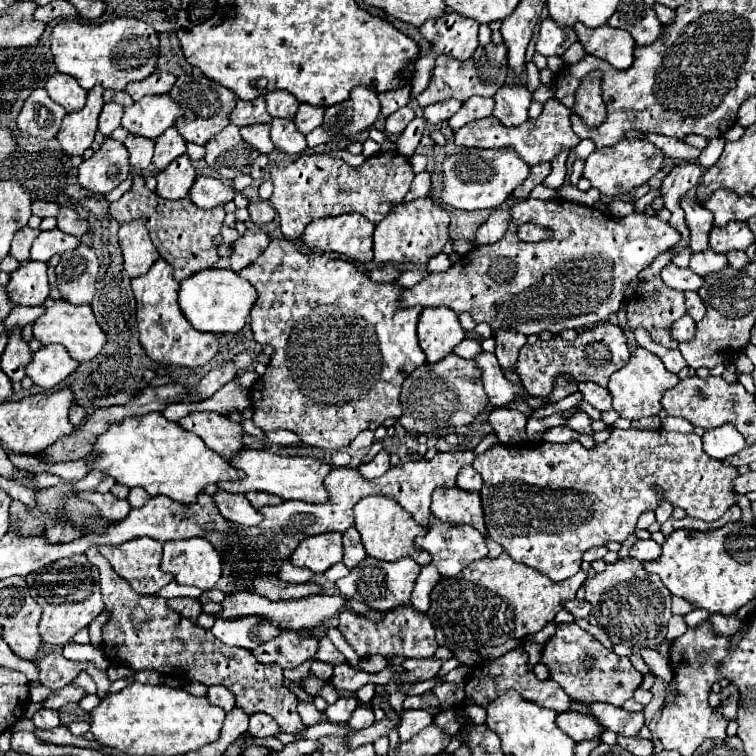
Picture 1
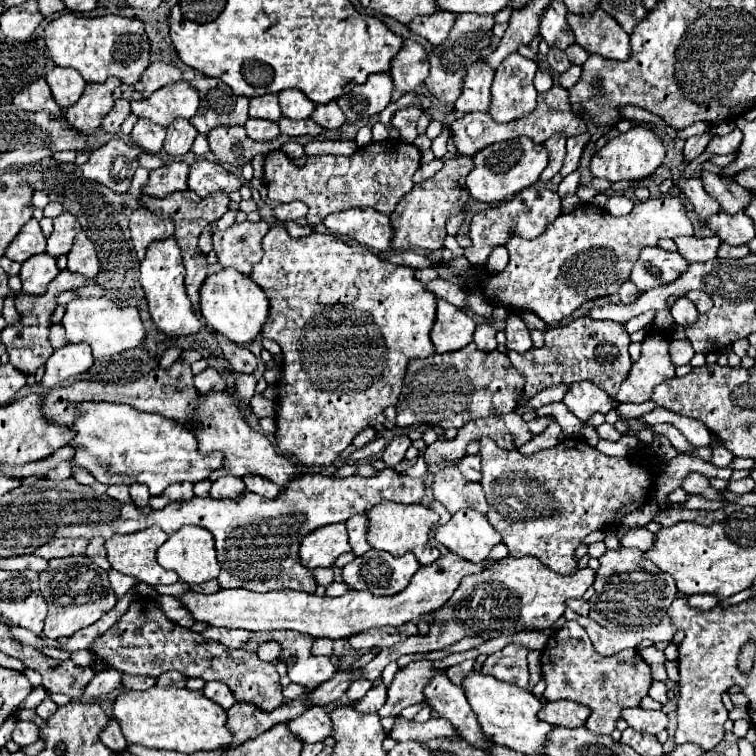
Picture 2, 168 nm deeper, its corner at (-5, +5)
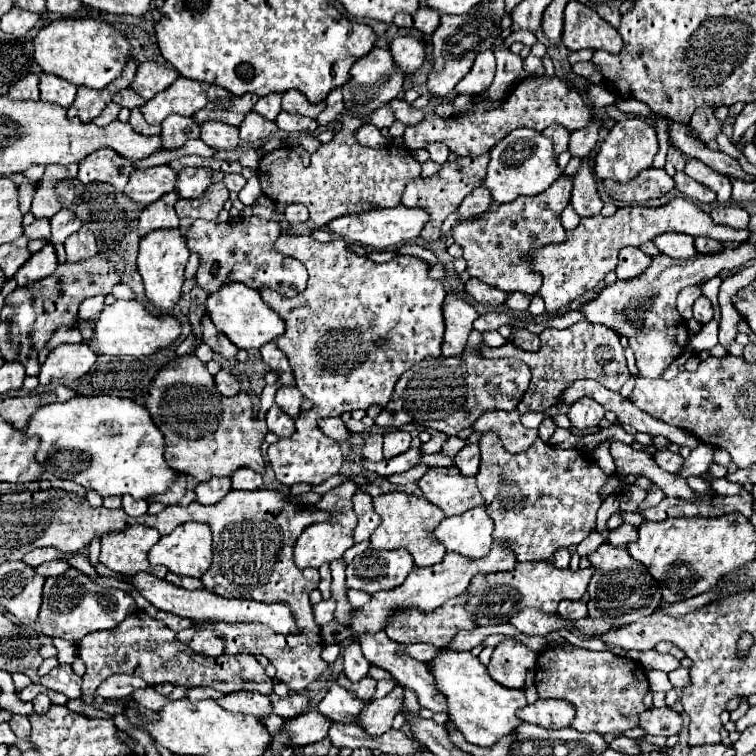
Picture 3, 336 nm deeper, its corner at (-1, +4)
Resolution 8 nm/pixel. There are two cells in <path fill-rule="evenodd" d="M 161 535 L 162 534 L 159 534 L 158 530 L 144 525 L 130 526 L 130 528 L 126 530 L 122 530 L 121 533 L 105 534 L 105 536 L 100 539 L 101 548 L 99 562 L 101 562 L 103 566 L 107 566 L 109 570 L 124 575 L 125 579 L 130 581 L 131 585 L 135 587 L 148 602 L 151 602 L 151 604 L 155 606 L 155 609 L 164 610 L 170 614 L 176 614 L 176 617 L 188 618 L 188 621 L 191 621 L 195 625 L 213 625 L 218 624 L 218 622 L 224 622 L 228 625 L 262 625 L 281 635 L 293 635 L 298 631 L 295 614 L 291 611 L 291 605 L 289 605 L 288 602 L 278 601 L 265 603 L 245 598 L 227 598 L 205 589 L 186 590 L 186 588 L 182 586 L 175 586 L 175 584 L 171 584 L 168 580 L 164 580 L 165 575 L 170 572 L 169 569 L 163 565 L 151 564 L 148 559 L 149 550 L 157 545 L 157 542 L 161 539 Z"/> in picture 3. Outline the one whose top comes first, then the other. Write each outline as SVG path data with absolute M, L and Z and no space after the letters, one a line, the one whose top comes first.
M134 525L121 533L105 534L100 541L99 562L109 570L124 575L125 579L140 573L165 578L169 569L149 562L148 552L161 539L158 530Z
M148 573L136 574L128 577L127 580L148 602L155 606L155 609L176 614L176 617L188 618L188 621L195 625L213 625L218 622L228 625L262 625L281 635L293 635L298 631L295 614L291 611L291 605L288 602L265 603L245 598L227 598L205 589L190 591Z

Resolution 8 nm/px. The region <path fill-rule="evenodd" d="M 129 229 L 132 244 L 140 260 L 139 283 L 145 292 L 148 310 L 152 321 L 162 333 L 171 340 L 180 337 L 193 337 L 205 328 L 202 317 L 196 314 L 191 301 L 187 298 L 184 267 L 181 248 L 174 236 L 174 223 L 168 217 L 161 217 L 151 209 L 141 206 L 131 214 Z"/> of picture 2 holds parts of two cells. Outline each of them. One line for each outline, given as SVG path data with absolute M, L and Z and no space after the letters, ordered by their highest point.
M141 206L131 214L129 229L132 244L139 260L143 260L147 246L153 241L160 241L174 236L174 223L168 217L161 217L151 209Z
M175 236L160 241L153 241L147 246L145 257L140 260L139 283L145 292L148 310L152 321L162 333L167 334L171 340L180 337L193 337L205 328L202 317L196 314L191 301L187 298L184 278L184 267L181 248Z

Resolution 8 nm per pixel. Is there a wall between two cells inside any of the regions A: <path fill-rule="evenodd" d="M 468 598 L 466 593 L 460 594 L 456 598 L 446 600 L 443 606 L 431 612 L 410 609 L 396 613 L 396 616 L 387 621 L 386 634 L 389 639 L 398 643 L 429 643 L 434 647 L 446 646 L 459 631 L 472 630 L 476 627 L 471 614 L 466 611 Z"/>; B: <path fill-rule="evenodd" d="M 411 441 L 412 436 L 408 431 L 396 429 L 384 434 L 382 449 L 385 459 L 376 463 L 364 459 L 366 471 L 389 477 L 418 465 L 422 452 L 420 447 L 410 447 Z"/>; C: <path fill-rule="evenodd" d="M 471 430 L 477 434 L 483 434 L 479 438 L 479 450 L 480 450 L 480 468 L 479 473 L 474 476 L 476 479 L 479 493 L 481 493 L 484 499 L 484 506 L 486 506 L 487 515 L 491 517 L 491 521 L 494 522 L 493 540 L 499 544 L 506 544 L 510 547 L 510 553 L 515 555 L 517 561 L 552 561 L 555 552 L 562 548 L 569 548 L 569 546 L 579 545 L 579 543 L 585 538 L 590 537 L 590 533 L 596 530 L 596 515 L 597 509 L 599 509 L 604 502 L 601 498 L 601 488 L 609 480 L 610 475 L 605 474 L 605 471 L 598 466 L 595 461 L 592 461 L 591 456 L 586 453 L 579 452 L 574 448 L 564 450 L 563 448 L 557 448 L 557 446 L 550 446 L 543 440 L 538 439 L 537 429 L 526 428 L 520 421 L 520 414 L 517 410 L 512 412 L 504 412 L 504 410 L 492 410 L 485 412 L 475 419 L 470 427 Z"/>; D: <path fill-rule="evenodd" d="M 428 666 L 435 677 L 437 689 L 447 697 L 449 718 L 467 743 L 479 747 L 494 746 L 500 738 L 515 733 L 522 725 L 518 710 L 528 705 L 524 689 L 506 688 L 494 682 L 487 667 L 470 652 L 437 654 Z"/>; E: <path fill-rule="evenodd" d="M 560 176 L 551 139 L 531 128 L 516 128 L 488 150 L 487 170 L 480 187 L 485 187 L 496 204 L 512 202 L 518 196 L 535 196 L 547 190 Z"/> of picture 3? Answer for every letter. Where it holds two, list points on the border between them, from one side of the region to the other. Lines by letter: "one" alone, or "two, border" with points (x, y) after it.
A: one
B: two, border (409, 448), (397, 456), (385, 459)
C: two, border (483, 434), (491, 432), (500, 441), (500, 444), (511, 453), (523, 451), (538, 439)
D: one
E: one

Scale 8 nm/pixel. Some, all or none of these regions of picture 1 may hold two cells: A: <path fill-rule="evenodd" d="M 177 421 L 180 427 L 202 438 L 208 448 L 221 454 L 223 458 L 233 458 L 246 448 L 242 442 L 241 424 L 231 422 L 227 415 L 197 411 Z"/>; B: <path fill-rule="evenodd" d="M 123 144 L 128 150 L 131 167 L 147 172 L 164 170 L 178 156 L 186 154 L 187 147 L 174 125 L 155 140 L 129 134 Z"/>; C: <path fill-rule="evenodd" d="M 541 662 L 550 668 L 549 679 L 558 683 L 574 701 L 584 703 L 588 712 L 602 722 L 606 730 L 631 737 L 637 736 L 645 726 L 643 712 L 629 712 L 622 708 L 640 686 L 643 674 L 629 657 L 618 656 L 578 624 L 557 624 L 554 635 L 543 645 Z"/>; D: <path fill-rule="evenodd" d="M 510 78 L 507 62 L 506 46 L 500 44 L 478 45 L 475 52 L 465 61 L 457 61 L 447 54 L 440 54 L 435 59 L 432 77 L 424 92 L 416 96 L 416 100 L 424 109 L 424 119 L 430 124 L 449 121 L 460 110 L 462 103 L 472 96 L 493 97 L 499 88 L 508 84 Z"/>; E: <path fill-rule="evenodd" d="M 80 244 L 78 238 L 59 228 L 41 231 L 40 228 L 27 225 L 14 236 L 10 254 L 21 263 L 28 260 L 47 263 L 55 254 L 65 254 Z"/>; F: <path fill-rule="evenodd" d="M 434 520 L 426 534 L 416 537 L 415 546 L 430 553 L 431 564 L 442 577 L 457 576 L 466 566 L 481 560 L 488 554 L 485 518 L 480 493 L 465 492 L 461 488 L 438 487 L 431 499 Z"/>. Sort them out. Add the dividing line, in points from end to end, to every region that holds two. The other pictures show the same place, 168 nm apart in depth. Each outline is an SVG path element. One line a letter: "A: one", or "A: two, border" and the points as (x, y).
A: one
B: two, border (155, 140), (151, 159), (152, 169)
C: two, border (584, 703), (600, 701), (621, 707)
D: two, border (462, 102), (454, 98), (443, 99), (430, 103), (423, 108)
E: two, border (41, 231), (29, 247), (29, 259)
F: two, border (434, 519), (437, 518), (454, 523), (467, 523), (484, 537)

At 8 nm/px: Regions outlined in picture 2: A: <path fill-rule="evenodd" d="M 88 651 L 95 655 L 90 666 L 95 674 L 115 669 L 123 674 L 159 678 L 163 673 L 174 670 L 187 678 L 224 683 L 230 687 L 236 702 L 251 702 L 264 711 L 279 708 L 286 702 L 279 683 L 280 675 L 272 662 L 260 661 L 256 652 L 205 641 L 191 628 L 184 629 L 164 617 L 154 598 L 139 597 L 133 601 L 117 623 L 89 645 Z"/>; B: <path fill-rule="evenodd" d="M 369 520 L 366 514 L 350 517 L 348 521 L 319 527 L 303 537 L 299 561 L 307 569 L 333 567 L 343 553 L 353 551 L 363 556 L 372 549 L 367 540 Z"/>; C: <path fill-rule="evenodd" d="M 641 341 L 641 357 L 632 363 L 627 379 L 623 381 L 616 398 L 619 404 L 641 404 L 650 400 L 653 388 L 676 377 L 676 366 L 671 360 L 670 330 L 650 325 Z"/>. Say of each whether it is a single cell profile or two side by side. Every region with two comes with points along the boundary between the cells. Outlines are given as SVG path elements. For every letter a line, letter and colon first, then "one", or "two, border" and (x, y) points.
A: one
B: two, border (346, 522), (348, 543), (352, 550)
C: one

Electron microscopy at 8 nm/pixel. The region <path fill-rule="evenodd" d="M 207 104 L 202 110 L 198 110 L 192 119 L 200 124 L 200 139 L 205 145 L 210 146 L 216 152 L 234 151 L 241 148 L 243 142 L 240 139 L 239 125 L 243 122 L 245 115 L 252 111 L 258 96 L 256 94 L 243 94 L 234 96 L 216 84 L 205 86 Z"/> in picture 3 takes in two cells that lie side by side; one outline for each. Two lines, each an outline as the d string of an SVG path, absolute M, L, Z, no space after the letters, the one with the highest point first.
M216 84L205 86L207 104L198 110L192 119L202 125L205 121L219 121L230 126L239 127L245 115L252 111L258 96L256 94L243 94L234 96Z
M205 121L200 125L200 139L216 152L234 151L243 144L239 127L219 121Z

